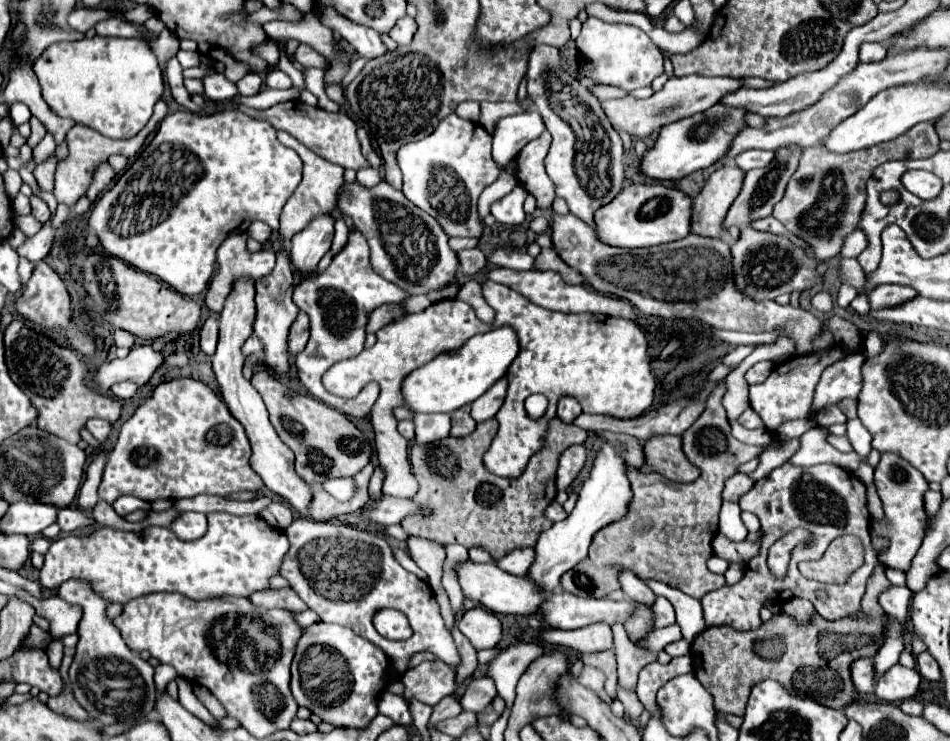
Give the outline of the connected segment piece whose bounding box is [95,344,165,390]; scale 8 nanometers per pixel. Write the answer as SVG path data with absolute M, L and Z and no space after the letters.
M143 344L133 348L127 358L103 364L97 370L95 382L101 390L109 390L115 382L123 380L133 380L135 384L143 386L151 380L153 372L163 364L163 360L163 352L153 350L151 344Z

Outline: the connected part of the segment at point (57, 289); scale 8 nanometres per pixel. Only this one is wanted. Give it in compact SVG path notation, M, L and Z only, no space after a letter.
M41 260L41 262L35 266L35 270L33 270L31 280L25 284L23 294L21 294L21 298L17 300L15 308L17 308L17 312L19 312L25 320L29 320L29 322L33 322L33 324L39 324L39 326L45 326L45 328L63 328L63 330L67 332L67 336L69 336L71 346L73 346L79 354L91 356L91 354L95 352L93 338L87 336L85 332L79 332L79 330L75 328L75 324L73 324L73 320L71 320L69 302L71 302L71 300L69 300L69 294L67 294L67 288L65 288L63 280L57 276L57 272L55 272L49 264L45 264L45 262Z

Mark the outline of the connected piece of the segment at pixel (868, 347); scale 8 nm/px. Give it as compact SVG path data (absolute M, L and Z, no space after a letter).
M869 332L869 334L865 336L865 354L867 354L867 356L879 354L879 344L883 344L883 340L879 338L879 334L877 334L877 332Z

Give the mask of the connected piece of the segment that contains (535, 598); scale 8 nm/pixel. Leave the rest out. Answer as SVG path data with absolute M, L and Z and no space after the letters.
M467 560L465 564L461 564L457 568L457 576L459 576L459 584L463 588L465 598L481 602L487 610L491 610L495 614L531 616L531 614L537 614L541 604L547 600L547 594L533 580L509 574L495 564L475 564L475 562Z

